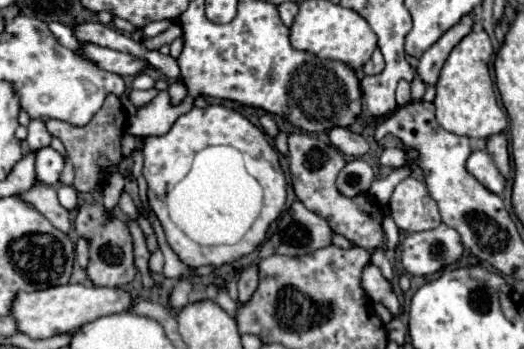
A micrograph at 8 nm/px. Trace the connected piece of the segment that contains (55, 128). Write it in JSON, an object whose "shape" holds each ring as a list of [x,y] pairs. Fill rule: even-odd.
{"shape":[[[108,95],[104,105],[100,107],[100,111],[92,117],[92,121],[82,127],[70,125],[66,121],[58,121],[58,119],[46,121],[48,131],[64,143],[66,153],[74,165],[74,171],[76,171],[74,189],[76,191],[92,191],[100,183],[100,177],[104,171],[118,167],[118,163],[122,161],[120,141],[122,141],[124,125],[126,125],[126,109],[122,107],[122,103],[116,95]]]}

